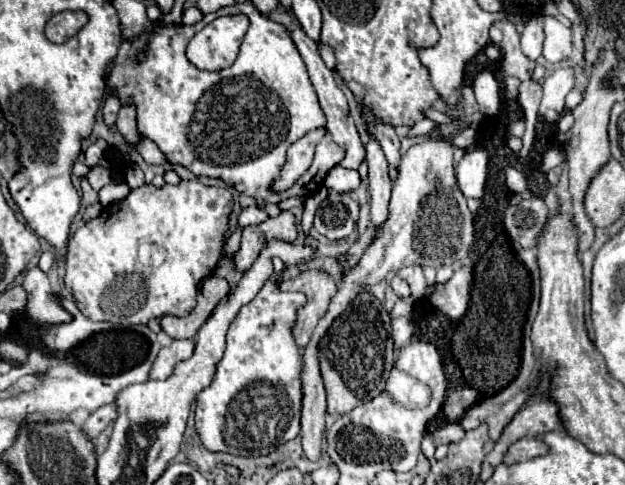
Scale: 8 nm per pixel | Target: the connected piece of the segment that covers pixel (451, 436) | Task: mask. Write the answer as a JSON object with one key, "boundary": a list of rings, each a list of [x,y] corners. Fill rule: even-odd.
{"boundary":[[[456,422],[446,423],[438,428],[432,436],[434,436],[434,440],[438,444],[450,444],[450,442],[456,442],[456,440],[462,440],[464,438],[464,428]]]}

